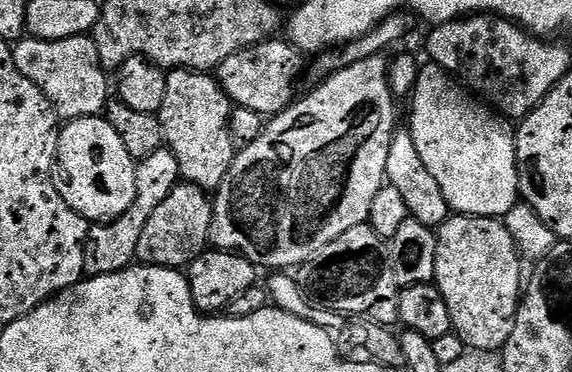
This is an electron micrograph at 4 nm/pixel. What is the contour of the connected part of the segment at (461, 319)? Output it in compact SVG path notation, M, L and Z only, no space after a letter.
M451 214L437 228L437 256L435 258L434 285L449 306L451 327L468 349L498 353L507 344L515 325L515 313L521 303L521 285L525 276L519 273L521 257L513 238L502 219L489 216L460 216Z

